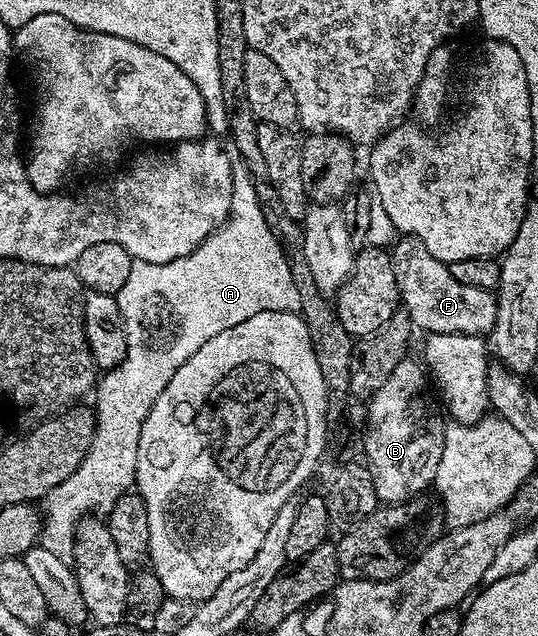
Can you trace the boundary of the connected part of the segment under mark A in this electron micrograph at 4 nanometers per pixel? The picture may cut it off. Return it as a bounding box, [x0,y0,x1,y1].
[40,162,300,562]

